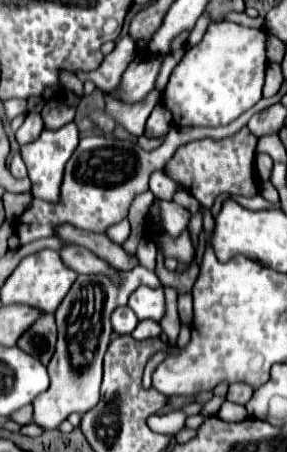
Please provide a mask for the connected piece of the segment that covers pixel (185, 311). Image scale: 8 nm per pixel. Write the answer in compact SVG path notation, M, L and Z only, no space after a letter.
M191 294L179 296L179 320L185 326L191 326L191 322L193 322L193 300L191 300Z

